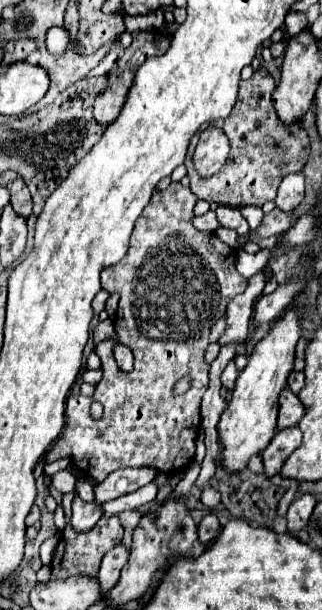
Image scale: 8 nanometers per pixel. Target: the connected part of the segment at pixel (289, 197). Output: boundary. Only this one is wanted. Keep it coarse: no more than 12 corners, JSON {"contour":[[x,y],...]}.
{"contour":[[304,173],[286,175],[276,207],[292,211],[304,199]]}

